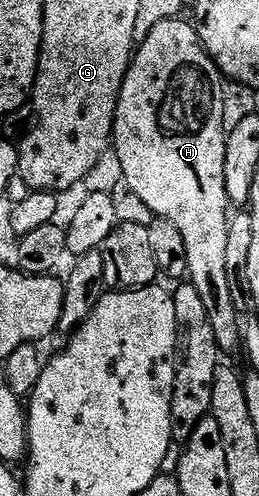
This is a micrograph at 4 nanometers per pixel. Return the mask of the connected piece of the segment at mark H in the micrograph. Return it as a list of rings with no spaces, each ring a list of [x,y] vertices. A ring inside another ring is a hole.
[[[184,17],[168,18],[155,28],[151,28],[148,36],[140,39],[136,47],[133,61],[129,63],[129,71],[121,85],[121,95],[117,101],[117,115],[113,118],[113,137],[111,146],[119,156],[122,164],[122,176],[124,185],[129,186],[129,190],[150,210],[150,215],[166,218],[183,232],[183,240],[187,244],[187,271],[188,281],[195,288],[199,288],[199,296],[203,299],[203,305],[207,308],[207,316],[211,319],[211,328],[215,328],[215,340],[219,344],[222,352],[229,350],[241,350],[243,346],[243,322],[239,320],[239,312],[231,300],[231,284],[227,280],[227,232],[229,231],[229,220],[231,217],[231,207],[227,188],[225,187],[225,177],[223,176],[223,164],[225,163],[225,140],[227,137],[227,125],[225,126],[225,85],[226,79],[223,77],[221,69],[217,67],[213,57],[206,52],[205,45],[201,42],[201,37],[197,35],[197,26],[192,21],[184,22]]]

